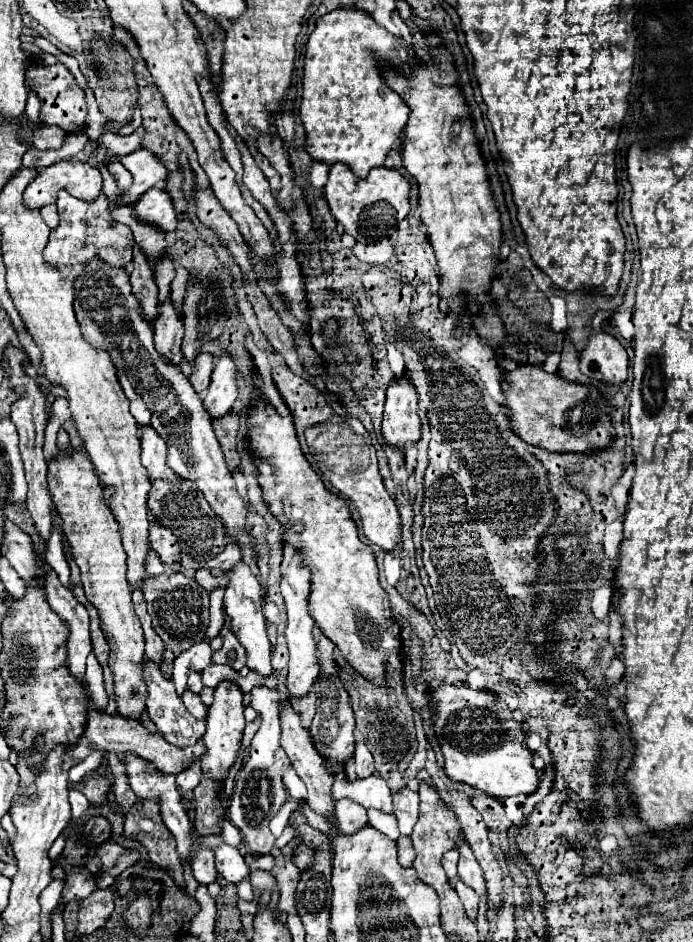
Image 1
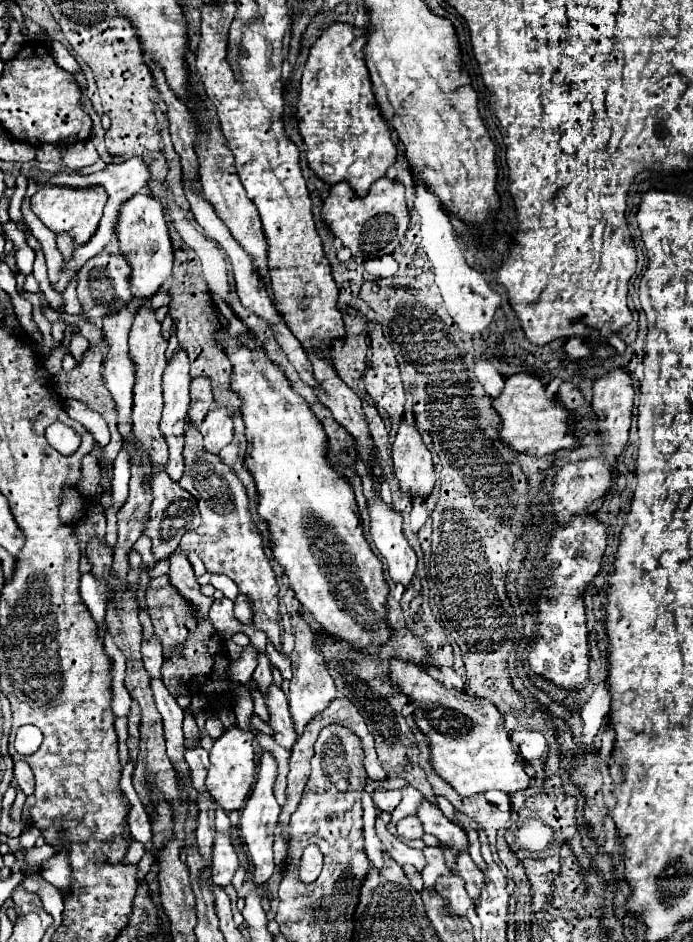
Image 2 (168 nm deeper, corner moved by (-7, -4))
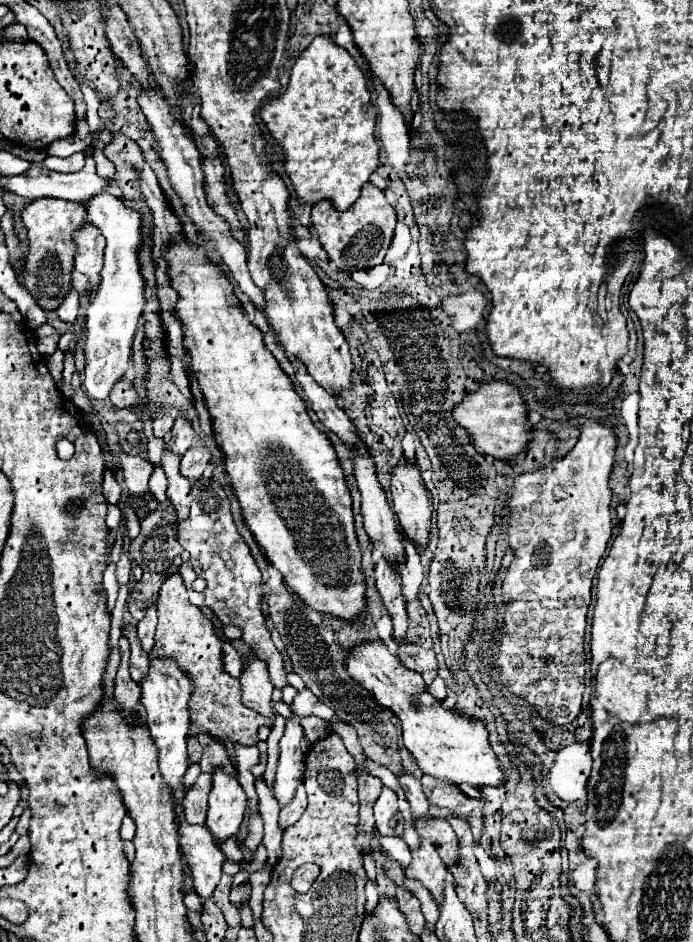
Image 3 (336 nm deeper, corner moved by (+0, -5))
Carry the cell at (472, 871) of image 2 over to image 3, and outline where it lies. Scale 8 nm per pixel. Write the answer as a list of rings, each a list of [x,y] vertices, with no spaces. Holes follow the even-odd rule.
[[[427,818],[427,822],[421,822],[417,826],[417,834],[435,844],[447,870],[451,870],[451,866],[457,864],[459,840],[457,840],[457,834],[453,832],[451,824],[445,818]]]

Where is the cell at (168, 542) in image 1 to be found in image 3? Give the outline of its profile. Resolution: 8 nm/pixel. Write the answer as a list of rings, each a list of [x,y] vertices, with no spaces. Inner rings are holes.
[[[171,572],[167,580],[163,582],[159,590],[157,614],[159,614],[159,624],[157,624],[157,634],[155,634],[155,646],[151,650],[149,660],[165,656],[177,662],[195,688],[189,698],[191,720],[197,722],[188,732],[189,760],[191,762],[201,760],[203,746],[197,742],[197,726],[221,742],[231,740],[231,742],[239,742],[245,746],[257,744],[259,742],[257,728],[271,726],[271,720],[269,718],[265,720],[261,714],[257,714],[255,710],[247,708],[241,702],[241,682],[237,678],[231,678],[223,668],[223,658],[221,658],[223,644],[215,636],[213,624],[203,616],[201,608],[189,602],[187,590],[179,572]]]

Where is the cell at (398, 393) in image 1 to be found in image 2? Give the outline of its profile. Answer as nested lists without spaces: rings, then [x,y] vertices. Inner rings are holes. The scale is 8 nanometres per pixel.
[[[400,423],[394,447],[392,447],[394,473],[400,481],[400,491],[410,497],[428,499],[436,477],[432,469],[432,455],[426,449],[420,433],[414,425]]]

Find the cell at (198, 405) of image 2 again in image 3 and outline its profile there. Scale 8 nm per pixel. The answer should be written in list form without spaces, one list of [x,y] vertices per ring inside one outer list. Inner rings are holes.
[[[179,414],[175,418],[175,426],[171,430],[171,440],[169,440],[169,448],[177,454],[185,454],[191,448],[191,442],[195,440],[195,430],[191,426],[191,420],[185,414]]]

